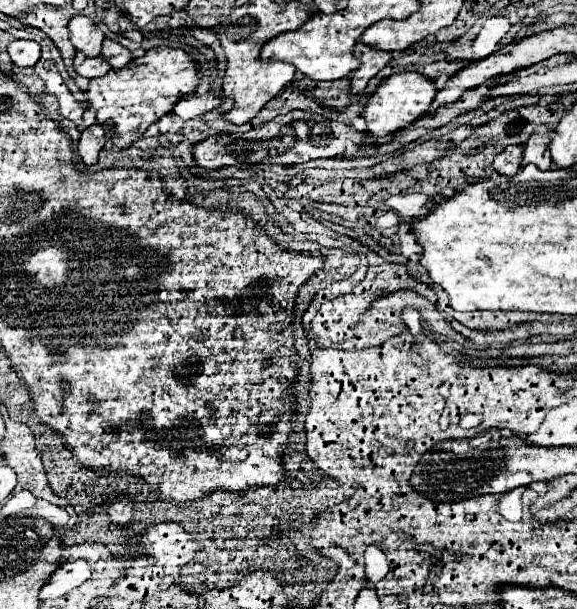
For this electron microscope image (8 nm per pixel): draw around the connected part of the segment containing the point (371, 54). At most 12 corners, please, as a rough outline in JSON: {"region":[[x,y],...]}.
{"region":[[358,43],[362,67],[352,73],[352,93],[362,93],[372,77],[392,61],[390,51]]}

